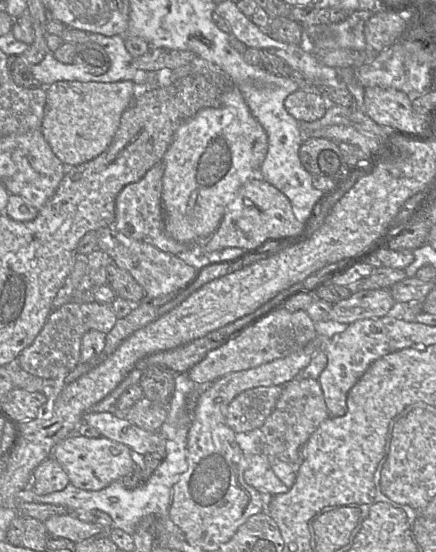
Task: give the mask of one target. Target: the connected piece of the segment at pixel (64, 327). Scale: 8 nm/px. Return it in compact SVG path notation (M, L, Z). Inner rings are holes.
M69 301L58 309L52 309L33 343L18 356L18 363L23 370L34 376L64 379L79 363L83 335L90 330L107 334L117 319L110 304Z

